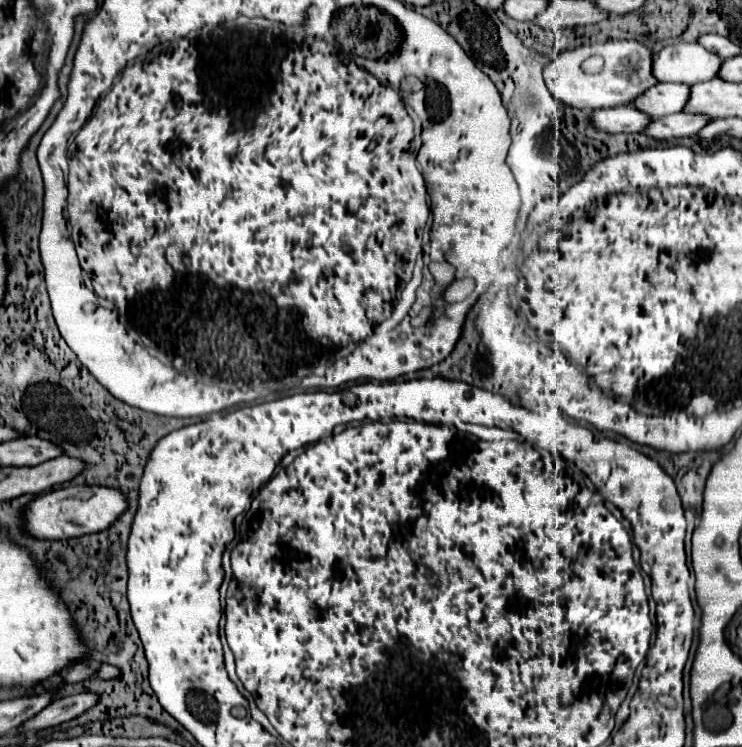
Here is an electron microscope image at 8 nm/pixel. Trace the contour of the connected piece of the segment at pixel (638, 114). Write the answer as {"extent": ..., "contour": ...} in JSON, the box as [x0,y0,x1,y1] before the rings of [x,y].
{"extent":[592,107,652,133],"contour":[[[612,107],[612,109],[600,109],[592,113],[592,121],[596,127],[608,131],[608,133],[634,133],[634,131],[644,131],[652,123],[650,115],[632,107]]]}

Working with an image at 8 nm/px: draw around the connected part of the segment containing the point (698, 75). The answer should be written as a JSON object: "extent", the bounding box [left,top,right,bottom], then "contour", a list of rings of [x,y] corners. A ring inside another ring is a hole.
{"extent":[652,43,722,83],"contour":[[[674,43],[670,47],[664,47],[658,55],[654,55],[654,67],[652,73],[656,73],[656,79],[660,83],[700,83],[708,79],[716,79],[720,71],[722,59],[710,51],[706,51],[700,43]]]}

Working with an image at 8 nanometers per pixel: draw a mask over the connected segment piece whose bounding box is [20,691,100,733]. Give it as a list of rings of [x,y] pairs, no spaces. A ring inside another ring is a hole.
[[[88,691],[88,693],[78,693],[78,695],[70,695],[70,697],[62,697],[62,699],[54,699],[46,709],[42,709],[36,717],[30,719],[30,723],[22,725],[20,731],[40,731],[46,727],[54,727],[58,723],[76,719],[78,715],[82,715],[84,711],[92,709],[94,705],[98,705],[100,695]]]

